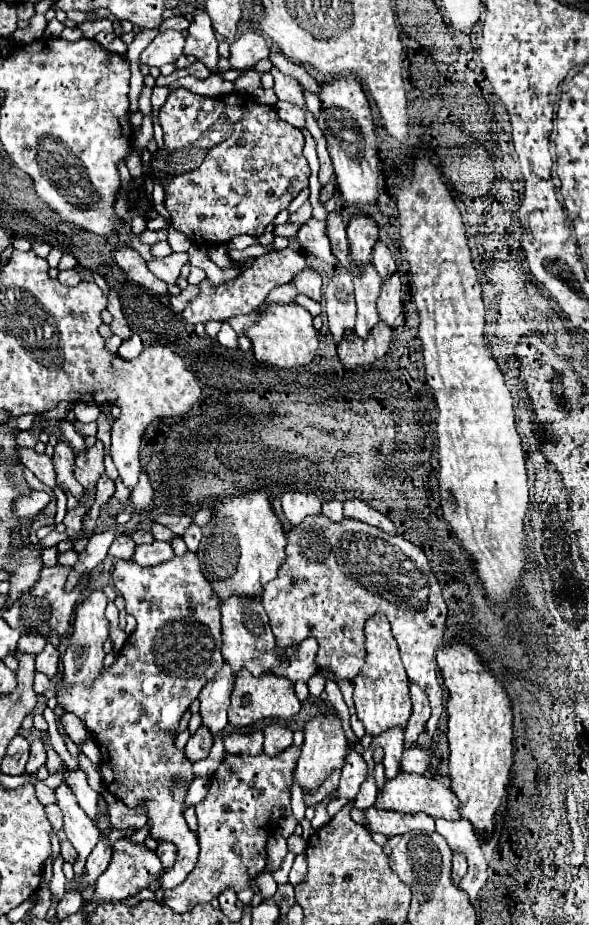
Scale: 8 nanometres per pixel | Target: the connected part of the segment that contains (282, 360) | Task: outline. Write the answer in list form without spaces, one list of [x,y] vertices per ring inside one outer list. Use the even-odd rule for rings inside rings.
[[[297,304],[273,306],[267,314],[261,316],[261,320],[255,326],[245,330],[245,336],[249,336],[253,342],[255,358],[277,368],[307,366],[313,362],[315,352],[319,348],[319,332],[313,326],[313,316]]]

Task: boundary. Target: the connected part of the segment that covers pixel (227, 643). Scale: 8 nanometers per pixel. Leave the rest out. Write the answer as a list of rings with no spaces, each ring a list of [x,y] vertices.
[[[229,598],[221,604],[223,614],[223,658],[231,666],[233,674],[241,668],[247,668],[257,678],[265,672],[271,672],[277,664],[293,658],[299,644],[287,646],[283,654],[277,654],[277,640],[273,638],[273,632],[269,628],[269,618],[265,614],[265,608],[259,600],[247,600],[247,598]]]

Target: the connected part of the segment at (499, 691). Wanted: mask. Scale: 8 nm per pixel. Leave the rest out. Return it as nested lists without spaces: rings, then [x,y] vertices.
[[[455,642],[453,646],[443,646],[437,650],[437,664],[441,666],[441,674],[445,678],[445,686],[449,688],[449,780],[451,780],[451,792],[459,798],[461,816],[469,820],[479,836],[489,840],[495,832],[495,814],[501,808],[501,802],[507,792],[509,776],[511,776],[511,764],[513,764],[513,716],[511,716],[511,704],[509,698],[489,670],[483,666],[481,658],[461,642]]]

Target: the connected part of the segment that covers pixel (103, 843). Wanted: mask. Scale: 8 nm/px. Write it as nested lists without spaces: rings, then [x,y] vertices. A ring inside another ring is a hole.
[[[105,830],[99,838],[99,844],[95,846],[95,850],[89,854],[87,862],[85,862],[85,872],[79,876],[79,878],[73,878],[65,884],[65,890],[67,892],[81,892],[81,888],[87,888],[87,886],[93,886],[95,880],[105,872],[105,868],[109,866],[109,860],[111,860],[111,846],[109,842],[103,838],[109,830]]]

